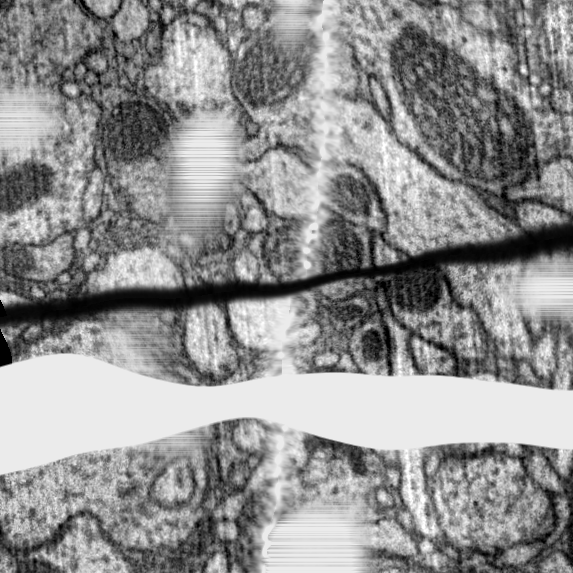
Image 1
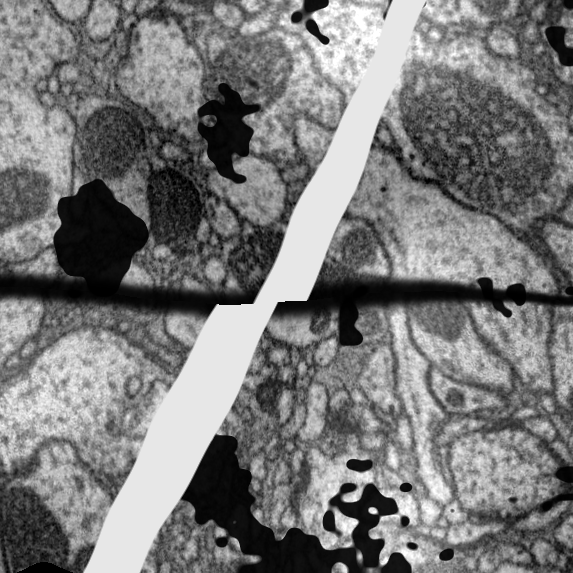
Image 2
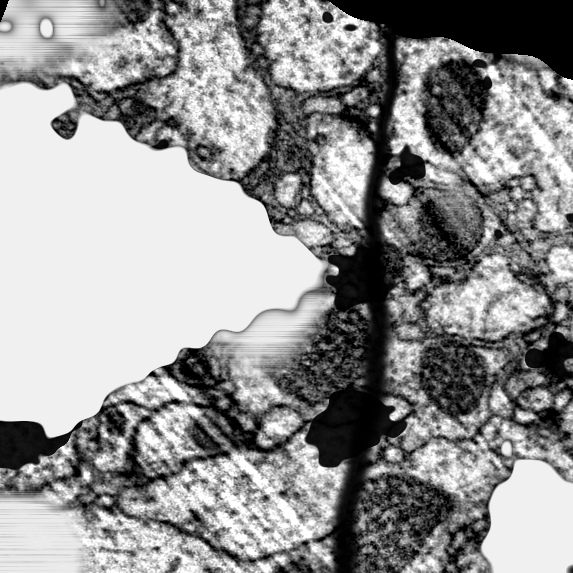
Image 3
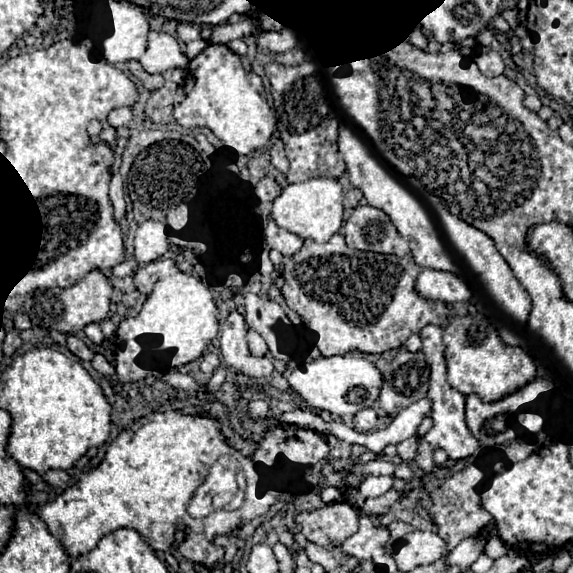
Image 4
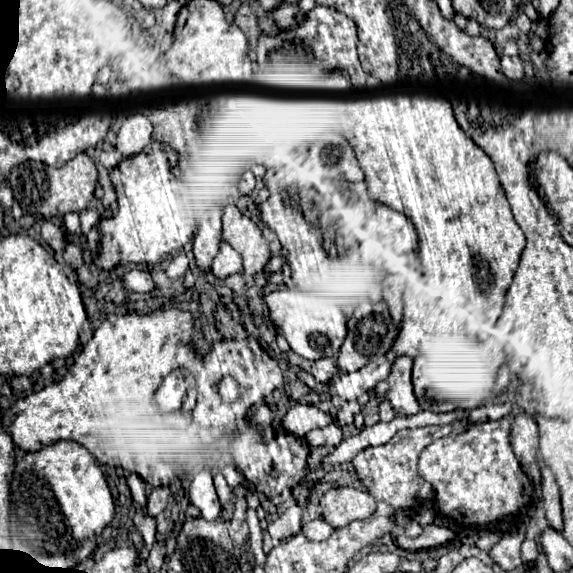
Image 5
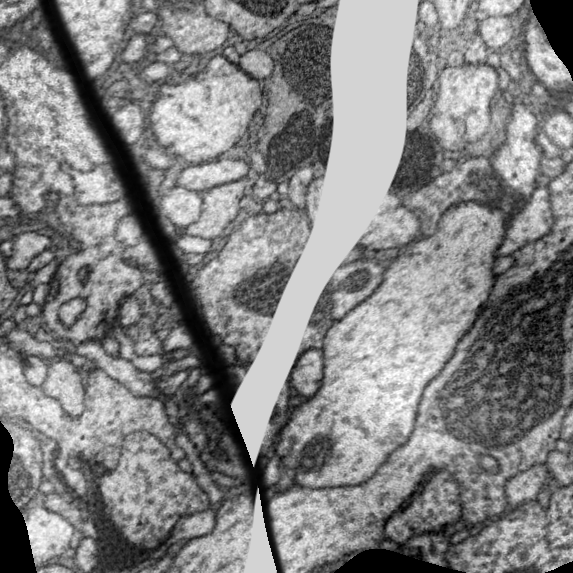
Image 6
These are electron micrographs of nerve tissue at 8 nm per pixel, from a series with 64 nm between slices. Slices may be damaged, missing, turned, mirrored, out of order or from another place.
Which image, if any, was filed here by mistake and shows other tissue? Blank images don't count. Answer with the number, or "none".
none

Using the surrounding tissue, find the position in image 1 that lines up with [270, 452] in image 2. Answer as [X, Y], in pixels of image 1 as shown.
[251, 497]

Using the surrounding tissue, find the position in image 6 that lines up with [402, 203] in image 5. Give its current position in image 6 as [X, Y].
[327, 366]

